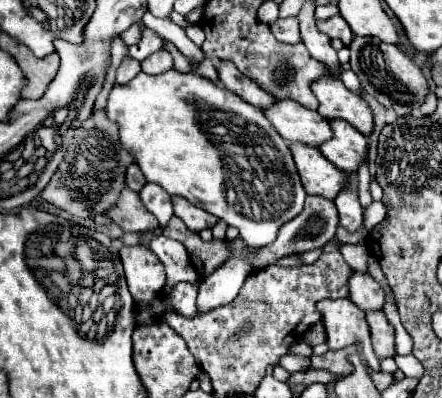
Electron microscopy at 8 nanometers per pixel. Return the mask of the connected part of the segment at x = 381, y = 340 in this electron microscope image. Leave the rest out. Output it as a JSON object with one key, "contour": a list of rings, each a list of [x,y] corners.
{"contour":[[[367,313],[367,323],[371,327],[371,341],[377,357],[395,357],[395,329],[385,313]]]}

